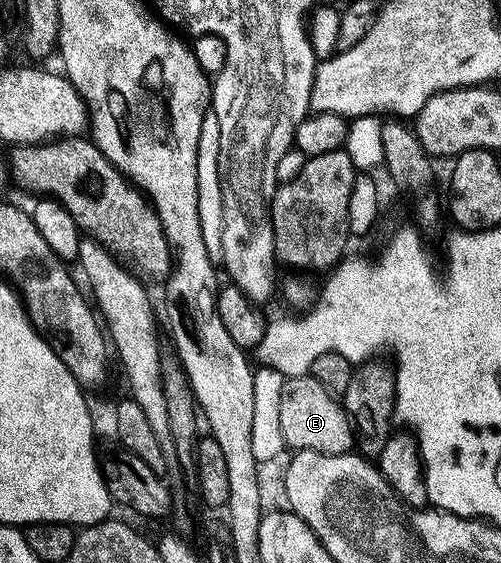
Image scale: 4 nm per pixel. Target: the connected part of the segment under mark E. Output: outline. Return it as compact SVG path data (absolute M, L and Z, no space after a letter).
M315 377L290 378L286 381L279 422L283 424L283 440L290 451L310 450L339 456L354 449L355 431L344 405Z

